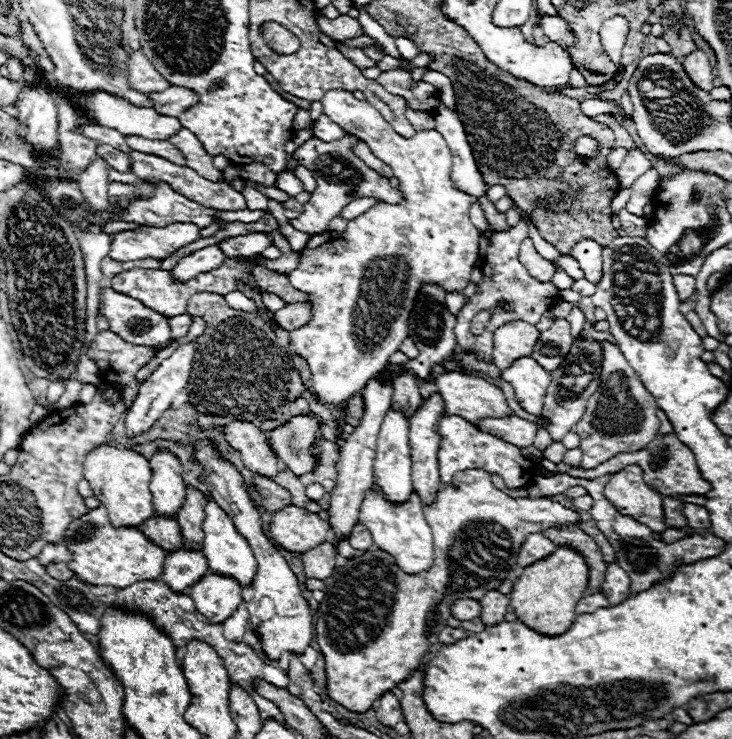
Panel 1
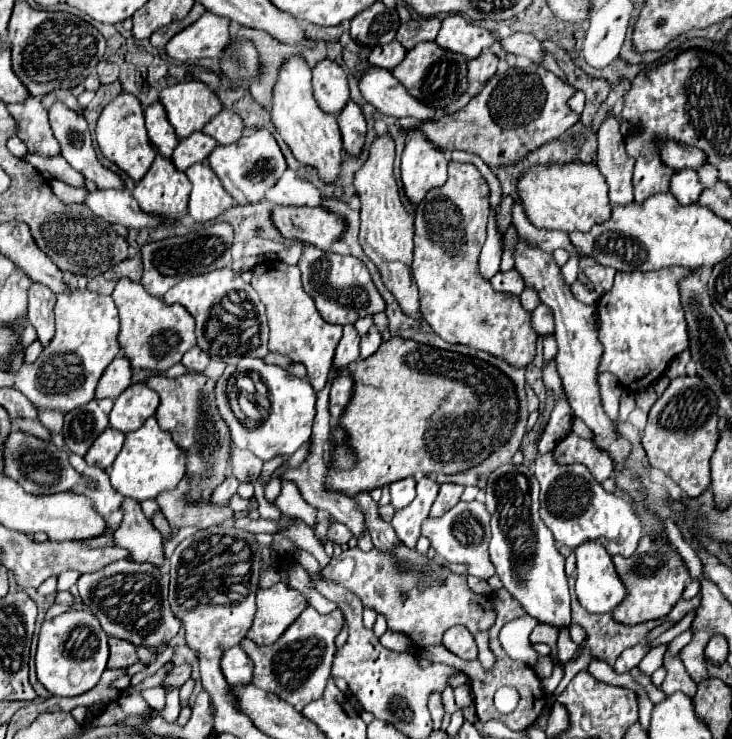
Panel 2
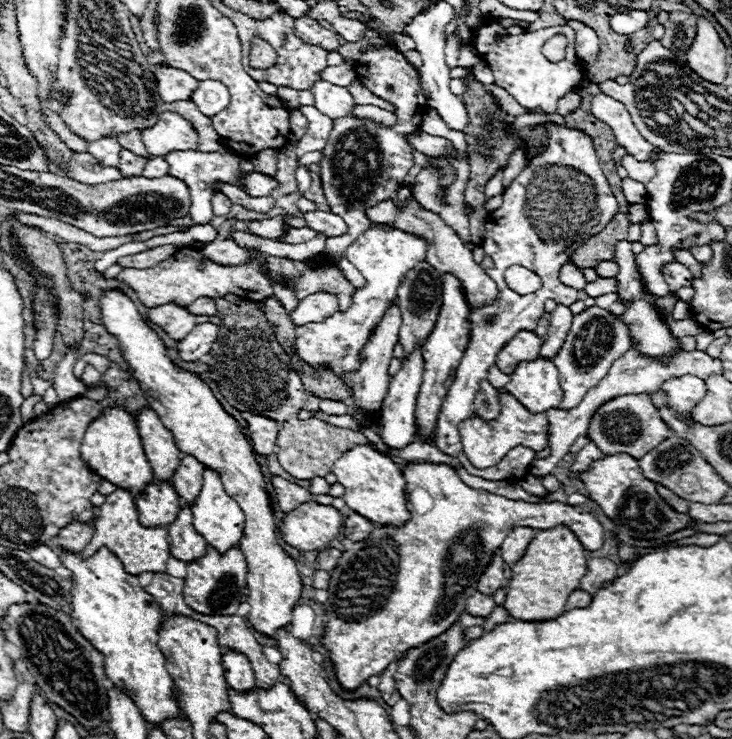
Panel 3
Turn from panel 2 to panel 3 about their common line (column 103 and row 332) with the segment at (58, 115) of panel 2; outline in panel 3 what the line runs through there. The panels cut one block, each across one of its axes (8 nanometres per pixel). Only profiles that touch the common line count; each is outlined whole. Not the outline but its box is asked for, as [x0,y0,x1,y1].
[148,304,196,340]

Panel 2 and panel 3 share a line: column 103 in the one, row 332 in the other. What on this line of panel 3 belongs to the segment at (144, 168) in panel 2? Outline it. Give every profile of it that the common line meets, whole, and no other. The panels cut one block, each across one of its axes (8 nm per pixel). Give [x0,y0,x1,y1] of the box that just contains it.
[102,292,302,638]

